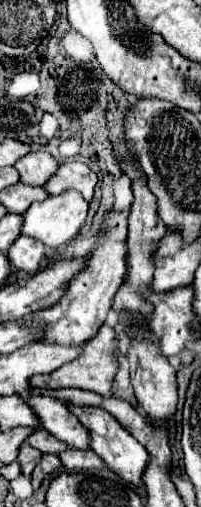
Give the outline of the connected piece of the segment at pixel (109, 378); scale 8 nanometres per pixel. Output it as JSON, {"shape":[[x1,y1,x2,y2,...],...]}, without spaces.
{"shape":[[104,324,102,330,96,334,96,338,92,338,86,344,86,348,88,350,78,360,64,364,60,370,54,370,52,374,33,376,30,379,31,385,33,387,51,390,80,388,80,390,92,390,92,392,98,392,102,396,108,396,110,390,112,390,114,376,118,372,118,358,120,358,120,352,118,352,118,336,116,336,114,328,108,326,108,324]]}

